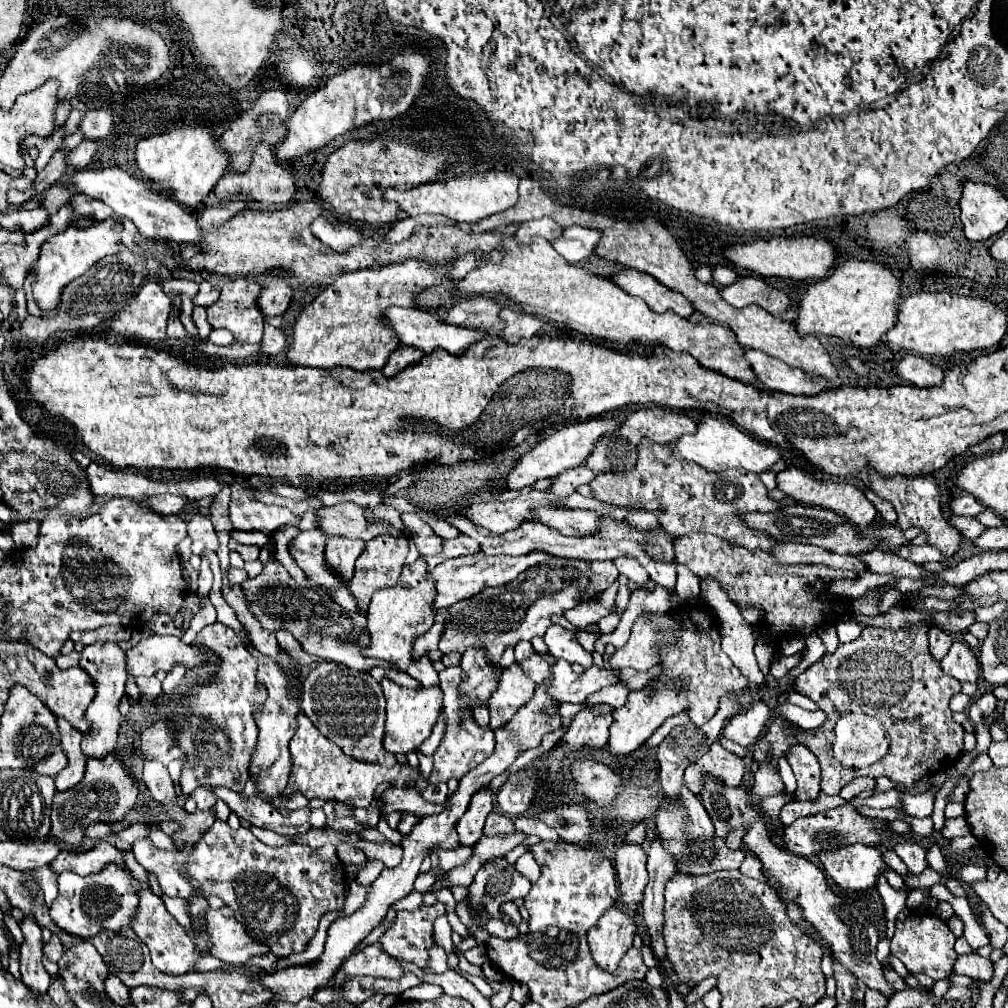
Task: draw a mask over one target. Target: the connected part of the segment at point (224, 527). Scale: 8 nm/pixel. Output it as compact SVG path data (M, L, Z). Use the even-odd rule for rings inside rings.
M222 484L222 492L216 496L216 502L212 504L209 515L212 516L214 530L220 538L220 546L224 546L224 548L228 546L230 534L234 532L234 526L228 516L228 502L230 502L230 488L228 488L228 484Z

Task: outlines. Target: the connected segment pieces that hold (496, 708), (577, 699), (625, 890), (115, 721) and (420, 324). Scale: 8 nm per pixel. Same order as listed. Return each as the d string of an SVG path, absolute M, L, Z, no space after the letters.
M512 664L504 670L500 676L498 688L494 690L494 696L488 702L490 710L489 727L492 730L504 726L510 722L510 716L514 716L516 710L520 710L524 704L530 702L534 696L536 684L522 672L518 664Z
M558 660L554 664L554 668L552 668L552 684L548 686L546 692L558 704L564 704L564 702L582 704L590 694L594 694L594 692L598 692L598 690L602 690L606 686L612 686L612 684L618 684L618 670L600 670L600 668L592 666L584 674L576 674L566 660Z
M620 844L616 850L614 868L616 868L616 876L618 876L620 902L624 904L626 912L636 916L638 906L644 900L644 888L646 888L646 880L648 880L646 854L644 854L642 846Z
M98 642L94 646L86 646L80 658L80 668L88 672L96 688L96 696L86 708L86 720L90 722L90 730L84 732L84 740L80 746L86 758L102 758L114 750L120 732L122 716L118 712L118 702L124 696L124 684L128 678L124 670L124 652L118 648L116 642Z
M392 306L384 312L382 316L384 324L390 326L398 340L400 340L400 346L414 346L422 352L432 352L434 348L444 348L448 350L450 354L462 354L470 344L478 342L482 336L472 330L472 328L462 328L462 326L450 326L446 324L438 314L428 314L428 312L420 312L416 308L398 308L398 306Z

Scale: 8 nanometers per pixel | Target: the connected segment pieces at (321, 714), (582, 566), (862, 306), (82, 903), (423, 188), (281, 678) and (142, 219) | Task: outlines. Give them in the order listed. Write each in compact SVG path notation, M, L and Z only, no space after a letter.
M320 662L314 670L310 670L310 674L306 676L306 680L302 684L302 710L328 740L332 740L334 744L338 744L344 750L344 754L348 754L356 760L362 760L362 762L370 762L370 764L382 764L382 766L394 766L396 764L394 754L388 754L382 748L386 700L384 700L380 684L372 676L368 676L366 672L362 678L358 676L358 678L354 678L354 682L350 682L350 676L344 674L344 668L340 664Z
M552 558L546 564L534 566L520 574L512 584L484 590L470 600L462 600L448 608L448 622L442 632L438 650L442 654L460 652L466 648L482 648L486 652L486 660L496 664L506 646L516 646L518 640L532 640L534 636L544 636L550 626L552 614L562 614L568 608L574 608L582 602L580 588L588 584L590 566L586 560L566 560Z
M846 260L834 268L822 280L808 284L802 300L798 302L798 316L794 320L796 332L800 336L838 336L844 342L852 342L860 348L876 346L882 336L896 324L896 298L900 296L900 280L884 266L876 262L860 262L860 260Z
M110 864L106 866L100 874L90 874L90 876L76 876L74 872L62 872L58 876L58 898L52 902L50 906L50 916L52 920L66 932L74 934L74 936L80 936L80 938L88 938L88 936L94 936L102 930L118 930L118 928L128 928L130 926L130 920L136 912L136 906L138 906L138 890L140 888L148 888L144 882L138 882L136 878L132 878L128 872L124 872L120 866L116 864Z
M486 172L486 174L472 174L462 178L444 178L426 182L408 190L386 190L386 200L396 202L408 216L418 214L440 214L446 216L458 224L474 224L486 216L504 212L506 208L514 206L518 202L518 176L508 172Z
M248 646L250 652L256 656L258 660L258 682L262 682L268 690L268 700L264 704L264 712L256 714L256 724L260 728L260 736L258 736L258 744L256 744L256 752L254 752L254 758L252 758L252 768L250 772L258 778L256 786L262 794L266 796L276 796L276 794L282 794L284 788L286 788L286 782L288 782L288 774L290 774L290 752L289 742L290 738L294 736L296 732L296 714L298 714L298 702L294 700L288 700L288 680L286 680L286 674L282 672L282 668L266 654L258 652L256 648Z
M106 168L106 170L80 170L72 172L68 178L74 192L96 198L110 206L118 216L128 218L136 224L140 234L144 234L150 240L156 242L192 242L196 244L200 240L200 226L194 214L182 210L174 200L154 192L146 182L138 180L136 176L128 174L122 168Z

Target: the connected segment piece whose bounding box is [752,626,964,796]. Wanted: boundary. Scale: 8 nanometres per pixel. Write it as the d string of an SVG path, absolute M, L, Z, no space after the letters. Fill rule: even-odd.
M866 626L856 640L840 644L834 654L824 654L814 666L794 680L794 690L814 700L826 714L826 722L812 732L798 732L796 736L790 736L794 724L772 720L764 736L754 744L752 758L756 762L766 762L770 758L770 762L778 768L778 760L788 756L794 744L802 744L818 758L822 768L820 788L830 796L838 794L846 784L860 776L886 776L896 784L896 788L914 788L924 776L952 768L962 754L964 728L954 722L948 704L950 698L962 690L962 686L958 680L944 674L940 662L930 656L928 630L930 626L912 626L904 630Z

